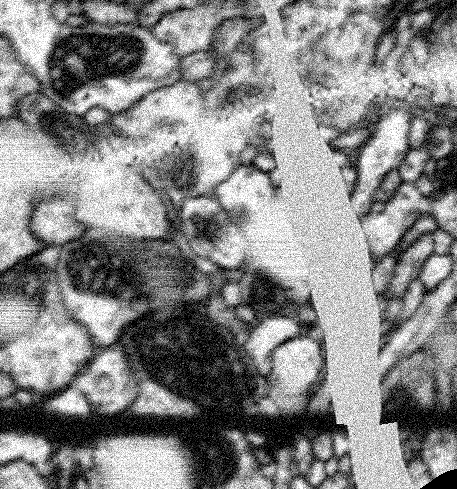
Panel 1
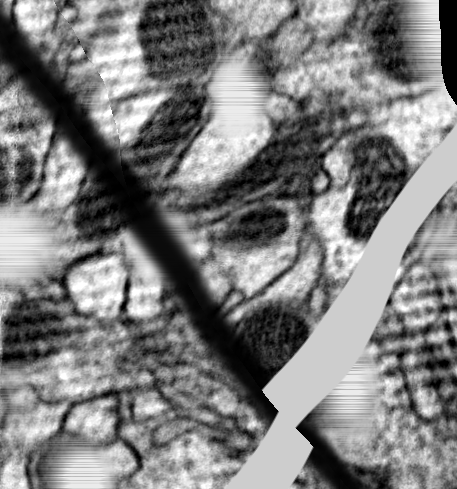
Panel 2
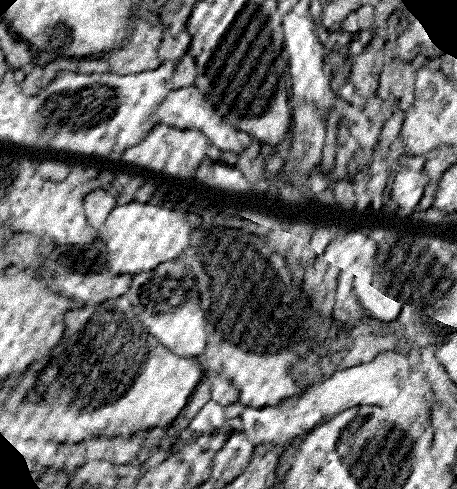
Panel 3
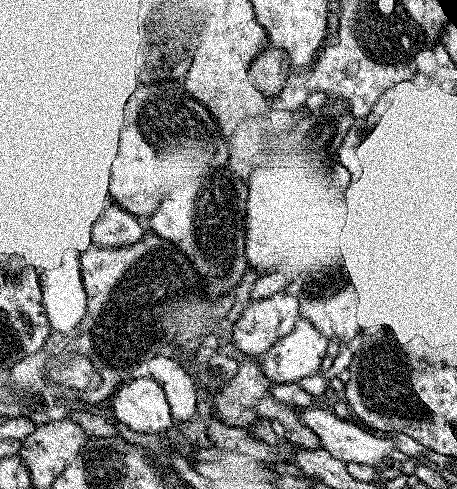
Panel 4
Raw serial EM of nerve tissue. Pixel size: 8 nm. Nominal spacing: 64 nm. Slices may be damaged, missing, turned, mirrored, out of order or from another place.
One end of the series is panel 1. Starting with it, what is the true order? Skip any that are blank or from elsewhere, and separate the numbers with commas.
1, 4, 2, 3

